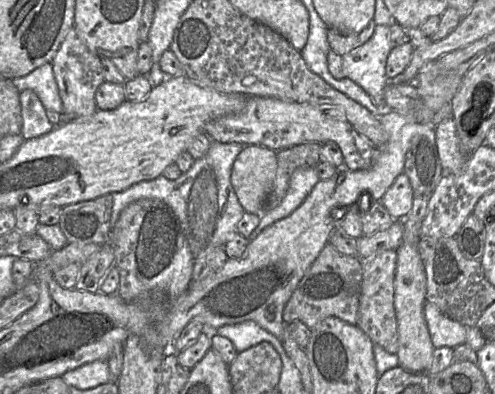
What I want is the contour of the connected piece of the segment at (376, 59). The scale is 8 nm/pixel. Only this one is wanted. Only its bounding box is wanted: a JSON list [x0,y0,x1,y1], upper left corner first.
[342,25,392,114]

